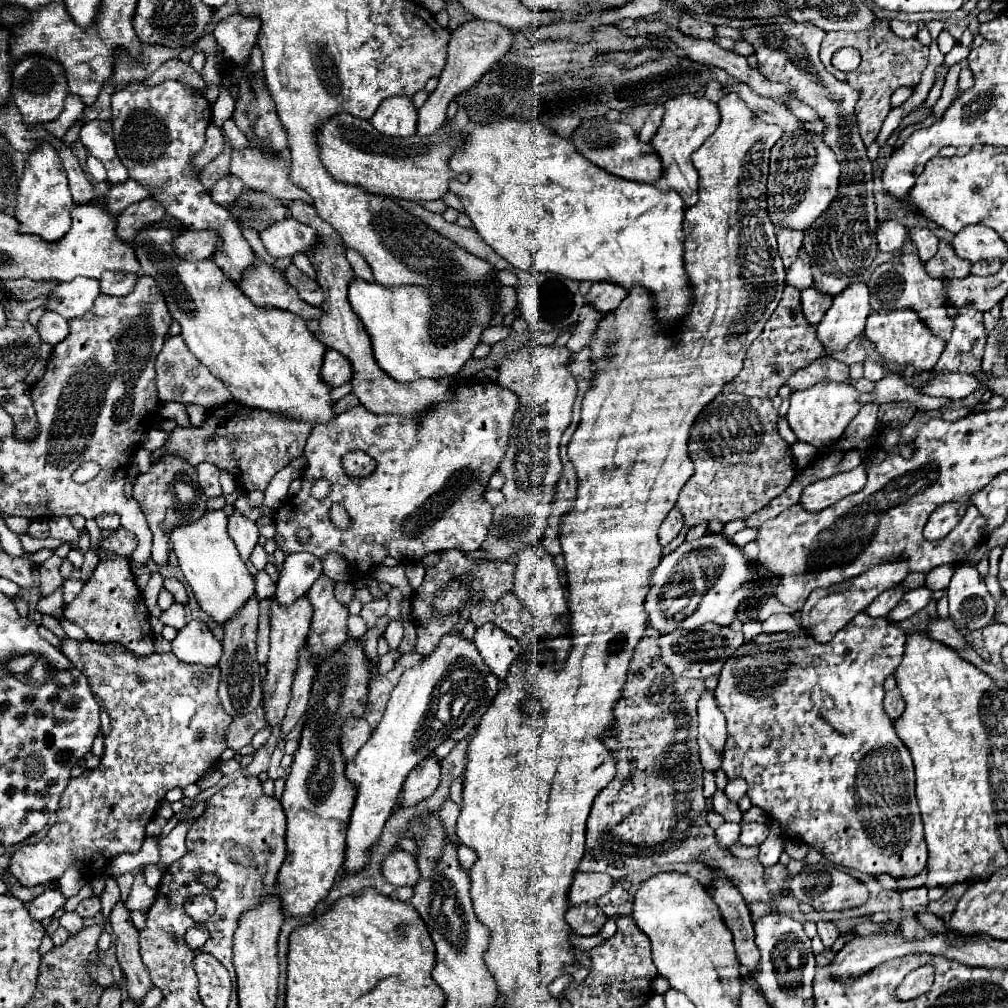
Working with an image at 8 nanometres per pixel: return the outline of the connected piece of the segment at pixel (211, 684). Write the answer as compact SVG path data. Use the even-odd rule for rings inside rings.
M61 639L61 651L63 655L89 679L89 687L93 691L93 695L101 701L97 701L101 705L101 733L105 737L105 751L101 757L101 765L97 769L85 769L77 779L69 779L65 791L61 793L59 799L59 809L57 809L57 823L53 823L49 827L49 833L45 835L45 839L41 839L39 843L33 845L17 845L17 849L11 853L11 863L9 863L9 871L21 881L21 885L25 887L35 887L35 885L47 885L47 883L55 883L63 877L63 873L71 867L81 867L81 869L91 869L95 867L95 873L99 873L101 869L105 869L113 857L117 857L119 853L137 853L145 841L145 827L147 823L155 817L155 809L159 807L159 803L165 799L167 791L171 791L173 787L185 787L189 783L197 783L209 769L213 769L219 759L221 753L227 749L227 739L225 733L231 725L231 717L223 711L219 697L217 697L217 685L219 685L219 667L205 667L205 665L197 665L197 663L183 663L175 657L175 653L153 653L147 657L139 657L133 651L129 651L125 645L119 643L99 643L99 641L77 641L77 639Z

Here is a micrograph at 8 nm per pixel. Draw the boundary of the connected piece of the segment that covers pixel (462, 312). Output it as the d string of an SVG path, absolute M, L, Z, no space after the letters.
M355 277L349 283L349 303L367 329L379 367L397 381L455 375L479 345L481 333L495 317L501 285L465 283L459 287L381 285Z

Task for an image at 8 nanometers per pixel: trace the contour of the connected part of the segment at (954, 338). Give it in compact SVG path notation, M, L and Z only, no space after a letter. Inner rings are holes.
M967 305L961 307L957 317L953 317L953 333L941 359L935 365L935 373L979 373L985 343L987 333L983 315Z

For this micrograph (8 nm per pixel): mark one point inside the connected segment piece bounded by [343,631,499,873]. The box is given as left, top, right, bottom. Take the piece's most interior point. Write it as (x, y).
(443, 696)

